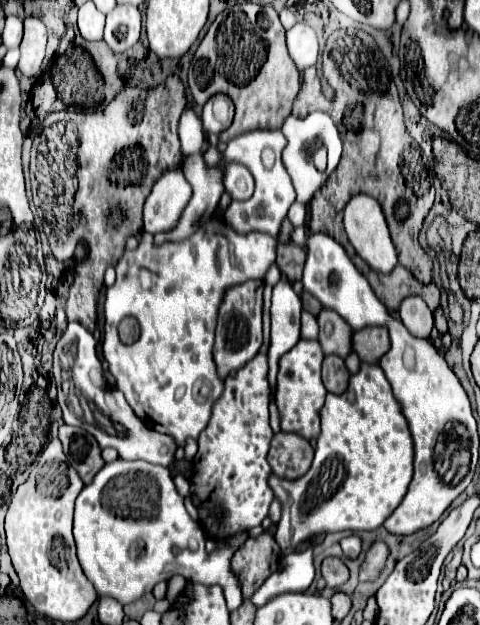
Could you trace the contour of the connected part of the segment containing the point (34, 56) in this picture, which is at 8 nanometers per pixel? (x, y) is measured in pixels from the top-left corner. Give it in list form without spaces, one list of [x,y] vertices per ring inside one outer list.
[[[27,17],[23,25],[25,25],[25,35],[21,41],[21,59],[17,67],[25,77],[33,77],[37,75],[41,61],[45,57],[47,31],[45,31],[43,21],[37,17]]]

